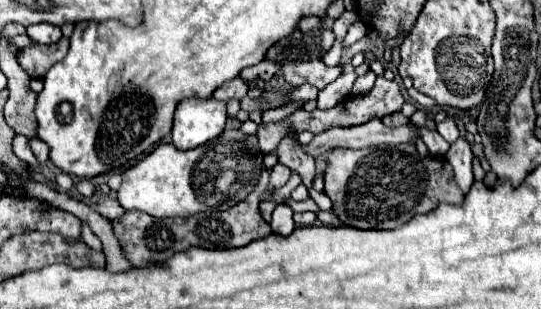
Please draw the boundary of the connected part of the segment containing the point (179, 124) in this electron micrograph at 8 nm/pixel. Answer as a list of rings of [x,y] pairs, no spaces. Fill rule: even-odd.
[[[183,99],[177,105],[171,139],[181,151],[217,139],[225,129],[225,103],[217,99]]]

